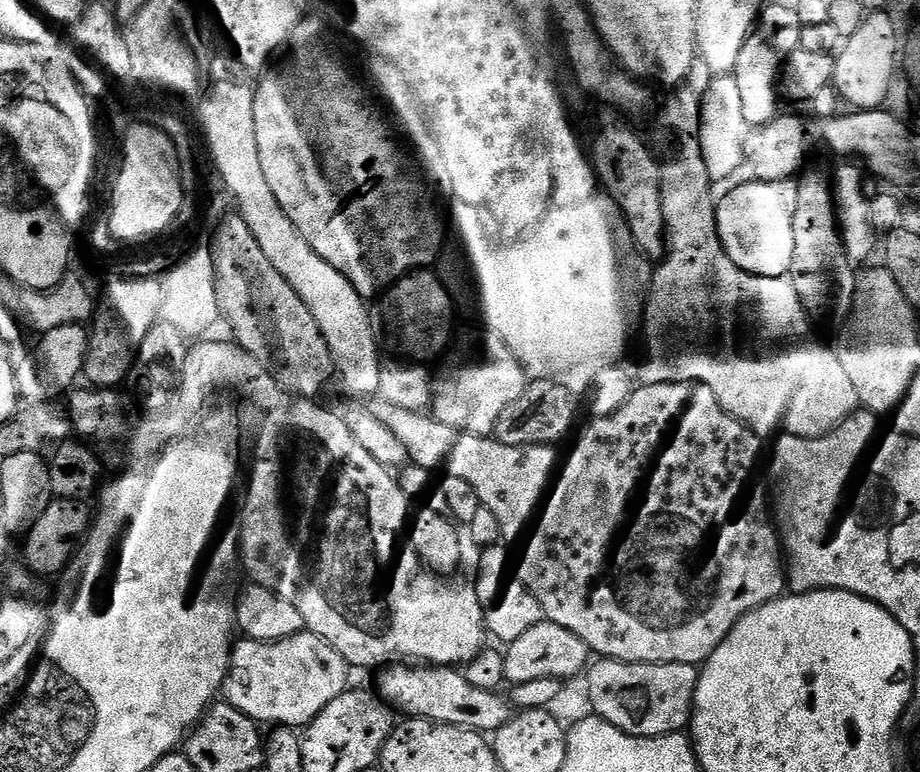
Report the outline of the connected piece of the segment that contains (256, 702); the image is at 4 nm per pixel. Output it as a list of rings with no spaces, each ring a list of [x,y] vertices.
[[[307,630],[299,632],[297,636],[271,642],[240,638],[232,646],[232,657],[228,676],[224,679],[222,696],[230,706],[261,725],[299,729],[307,726],[318,714],[322,714],[322,710],[326,710],[330,702],[344,695],[349,687],[348,672],[350,673],[349,664],[325,640]]]

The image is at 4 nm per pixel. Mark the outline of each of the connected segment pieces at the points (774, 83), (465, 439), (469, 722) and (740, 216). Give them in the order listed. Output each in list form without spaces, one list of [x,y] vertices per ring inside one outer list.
[[[772,4],[761,11],[756,27],[746,38],[746,46],[742,46],[742,54],[738,54],[738,66],[734,75],[738,90],[742,93],[742,110],[746,114],[749,129],[766,126],[781,111],[778,85],[782,80],[782,69],[789,56],[800,47],[803,29],[804,23],[798,18],[795,7]]]
[[[644,384],[637,387],[633,391],[631,398],[624,403],[616,414],[593,419],[593,424],[581,434],[575,437],[576,445],[568,452],[568,457],[563,460],[559,456],[557,449],[552,446],[534,447],[534,448],[515,448],[514,446],[506,446],[501,440],[489,438],[487,436],[472,436],[469,432],[459,432],[450,426],[446,426],[441,420],[436,419],[435,415],[425,412],[414,412],[412,410],[401,410],[399,406],[390,406],[390,402],[377,399],[374,406],[375,416],[378,422],[382,422],[398,438],[398,442],[402,442],[402,446],[406,446],[406,454],[409,461],[417,468],[424,468],[427,472],[433,474],[444,473],[454,478],[462,478],[466,482],[470,482],[470,486],[474,486],[475,492],[478,494],[481,505],[489,508],[496,517],[498,517],[498,526],[500,527],[501,537],[505,541],[513,540],[514,543],[520,544],[520,560],[518,556],[518,575],[524,585],[530,590],[530,594],[534,594],[534,598],[538,598],[538,602],[544,611],[544,619],[549,624],[557,624],[562,626],[562,630],[568,630],[570,634],[574,634],[588,647],[589,653],[595,654],[597,657],[605,660],[621,660],[627,664],[694,664],[703,665],[704,661],[710,659],[716,650],[722,646],[722,642],[728,637],[730,632],[734,630],[737,623],[742,617],[750,614],[756,608],[761,608],[763,604],[769,604],[771,600],[778,600],[786,592],[786,560],[782,555],[782,541],[778,535],[777,525],[774,523],[773,513],[770,511],[770,488],[766,483],[766,472],[760,469],[760,444],[761,437],[729,414],[723,406],[718,402],[718,398],[714,398],[714,390],[710,390],[710,386],[702,386],[701,384]]]
[[[396,662],[379,673],[379,699],[397,713],[418,720],[433,720],[435,724],[449,724],[459,728],[471,728],[481,734],[495,734],[514,715],[514,708],[507,699],[496,692],[487,692],[478,686],[470,686],[463,671],[431,666],[409,666]]]
[[[749,179],[749,184],[740,184],[732,188],[723,197],[719,197],[716,206],[716,221],[718,234],[726,254],[730,254],[730,262],[742,270],[755,276],[766,278],[787,277],[792,271],[794,262],[794,200],[791,195],[784,193],[785,185],[780,182]]]

